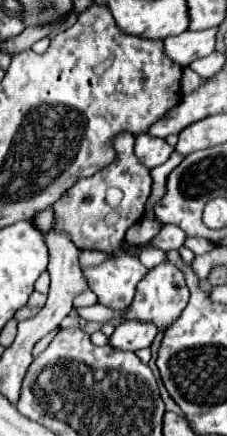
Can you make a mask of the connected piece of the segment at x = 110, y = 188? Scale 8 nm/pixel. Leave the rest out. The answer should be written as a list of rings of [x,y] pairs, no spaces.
[[[122,132],[113,140],[116,160],[90,178],[80,180],[56,204],[56,228],[66,232],[74,244],[92,244],[94,248],[120,248],[126,230],[144,216],[144,204],[150,196],[150,170],[144,168],[134,156],[134,136]]]

